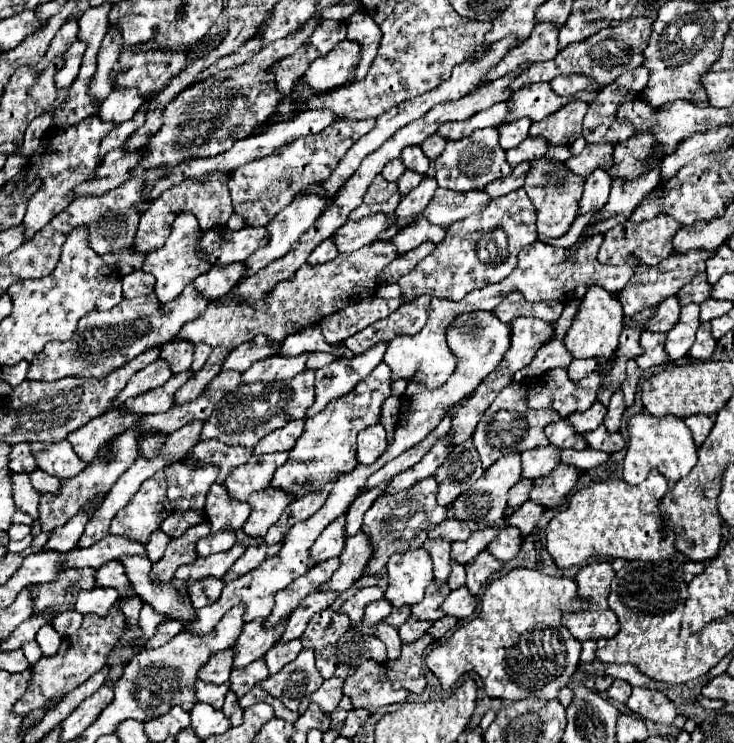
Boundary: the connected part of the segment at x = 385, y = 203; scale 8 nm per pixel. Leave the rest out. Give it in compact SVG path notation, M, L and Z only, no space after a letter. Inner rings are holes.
M377 175L377 179L373 179L373 183L369 185L363 203L349 215L351 221L359 221L365 215L373 215L373 213L393 213L399 205L401 193L397 189L395 183L389 183L387 179L383 179L383 175Z

